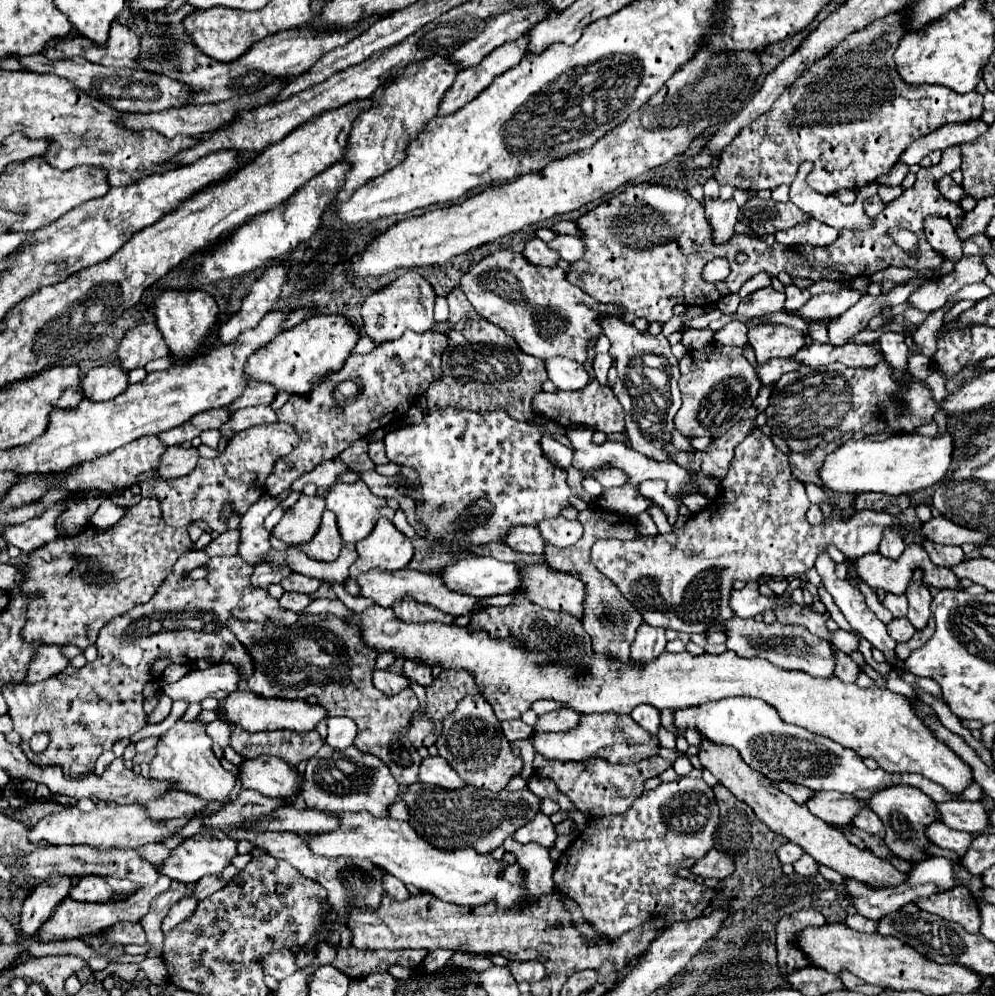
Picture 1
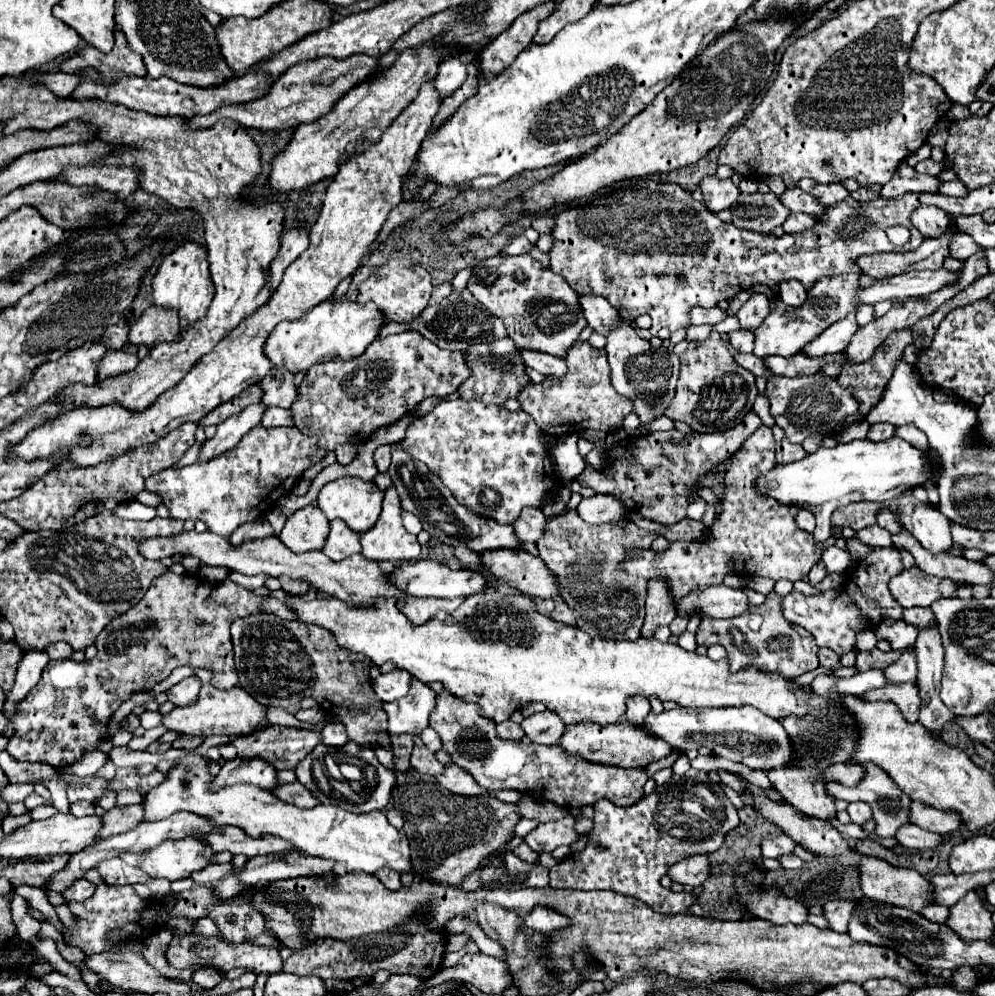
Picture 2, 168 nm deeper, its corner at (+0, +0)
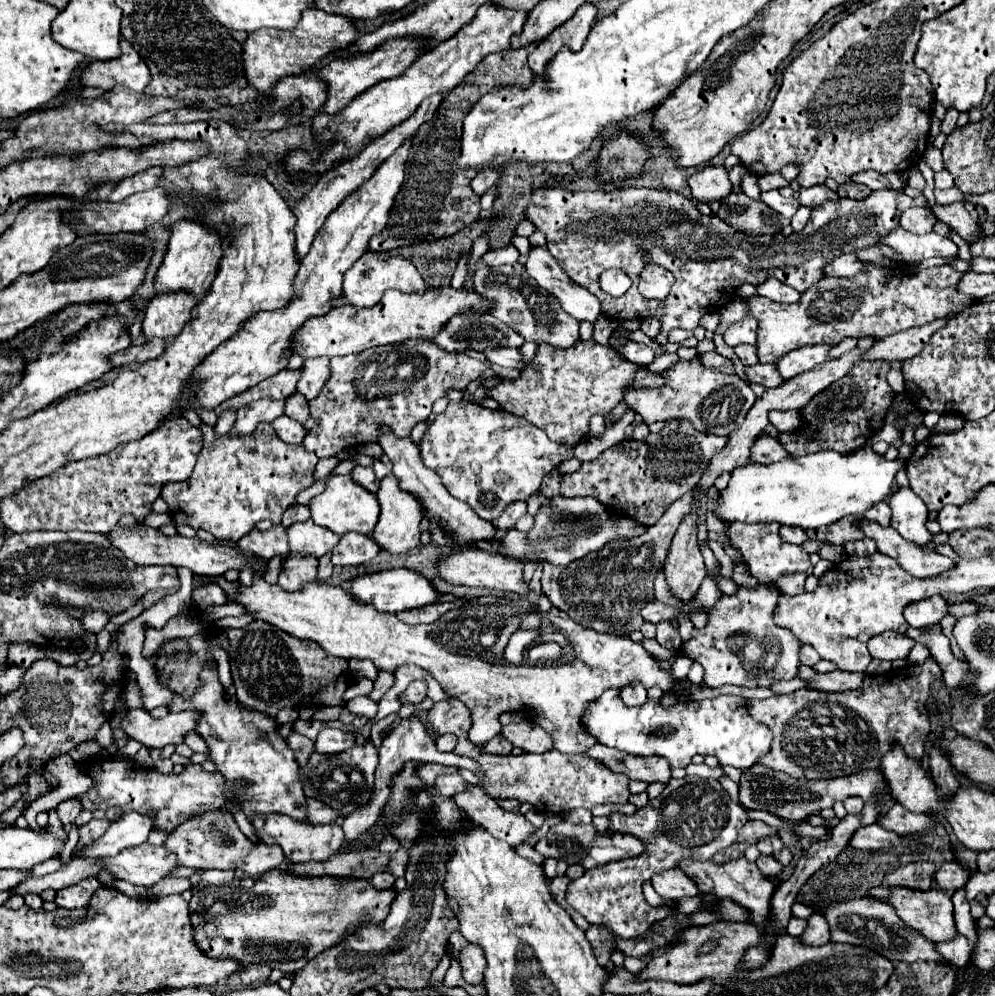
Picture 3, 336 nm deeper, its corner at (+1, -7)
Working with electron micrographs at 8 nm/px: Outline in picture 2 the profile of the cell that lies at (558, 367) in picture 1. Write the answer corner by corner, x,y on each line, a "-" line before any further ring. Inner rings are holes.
519,349
525,365
529,365
531,369
543,373
545,377
563,377
569,367
567,361
563,357
553,357
553,355
545,355
545,353
537,353
537,351
529,351
529,349

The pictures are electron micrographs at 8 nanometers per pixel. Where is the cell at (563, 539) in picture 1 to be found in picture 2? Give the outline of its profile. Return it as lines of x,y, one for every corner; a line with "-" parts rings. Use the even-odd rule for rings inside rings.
523,509
521,517
515,523
517,535
521,537
523,543
535,543
547,529
547,517
543,515
541,509

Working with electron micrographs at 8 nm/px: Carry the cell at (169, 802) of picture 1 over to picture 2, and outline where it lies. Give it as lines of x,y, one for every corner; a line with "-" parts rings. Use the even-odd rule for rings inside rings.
143,803
109,809
103,815
105,817
105,837
117,835
117,833
123,833
123,831
129,831
129,829
135,829
141,823
143,815
145,815

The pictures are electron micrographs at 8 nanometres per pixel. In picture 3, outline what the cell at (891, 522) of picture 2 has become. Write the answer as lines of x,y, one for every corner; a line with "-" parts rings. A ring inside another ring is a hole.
880,502
880,504
874,504
868,512
864,512
864,516
868,520
876,520
880,526
888,526
888,520
890,520
890,508
886,502

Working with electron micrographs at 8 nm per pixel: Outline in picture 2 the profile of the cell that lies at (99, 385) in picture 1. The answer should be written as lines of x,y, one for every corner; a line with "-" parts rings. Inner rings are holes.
109,351
109,355
105,355
101,361
97,381
105,381
107,377
123,375
123,373
131,371
137,363
139,363
137,355
133,355
129,351

